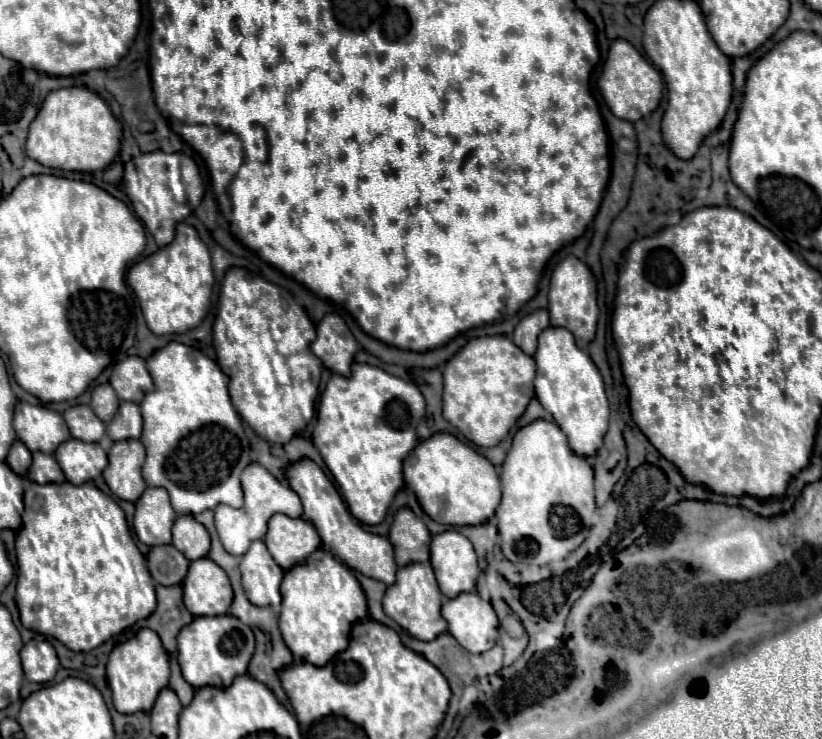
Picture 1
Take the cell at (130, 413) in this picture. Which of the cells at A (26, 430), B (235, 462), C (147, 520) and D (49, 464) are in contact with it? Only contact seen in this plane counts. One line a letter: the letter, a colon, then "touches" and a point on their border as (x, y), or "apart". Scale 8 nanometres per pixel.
A: apart
B: touches (142, 420)
C: apart
D: apart

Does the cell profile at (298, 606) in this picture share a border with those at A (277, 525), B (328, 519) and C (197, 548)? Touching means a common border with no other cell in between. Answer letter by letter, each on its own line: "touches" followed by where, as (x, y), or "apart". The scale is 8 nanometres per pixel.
A: touches (303, 559)
B: touches (338, 558)
C: apart

